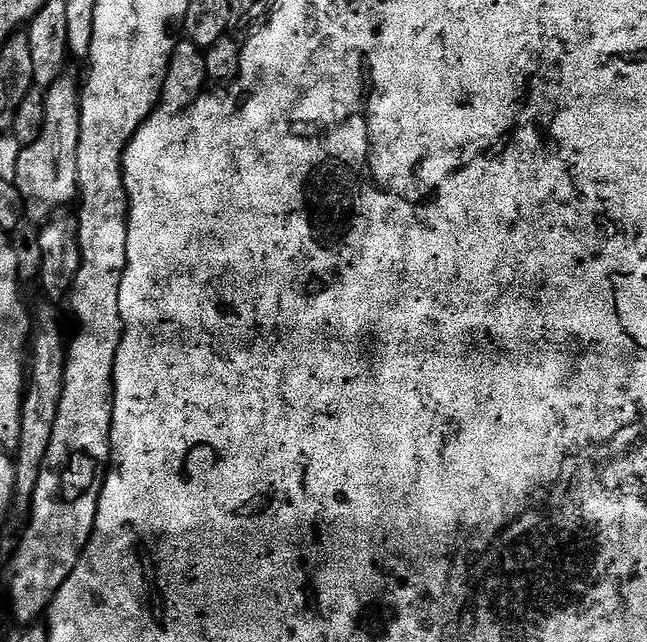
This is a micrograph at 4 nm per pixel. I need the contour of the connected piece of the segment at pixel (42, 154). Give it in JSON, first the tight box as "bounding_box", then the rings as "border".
{"bounding_box":[14,74,81,222],"border":[[[71,74],[58,77],[45,91],[46,122],[42,134],[33,144],[21,147],[14,183],[24,199],[26,216],[35,222],[47,222],[68,203],[77,199],[80,191],[78,162],[80,161],[80,97],[81,85]]]}

